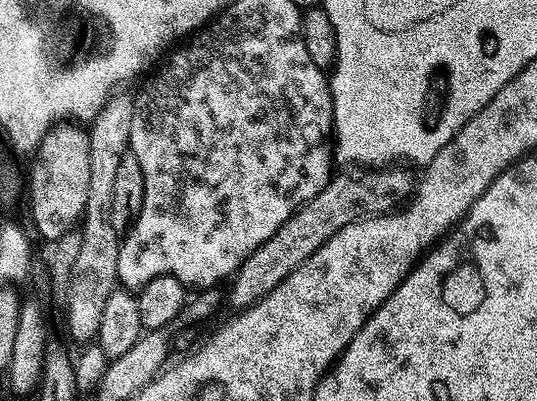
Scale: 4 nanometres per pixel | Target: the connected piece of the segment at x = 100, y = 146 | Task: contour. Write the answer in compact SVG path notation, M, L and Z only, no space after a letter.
M113 94L102 106L98 115L90 121L87 129L90 146L90 187L86 189L86 206L82 223L78 231L82 238L82 247L78 250L78 258L70 274L70 286L66 298L62 301L64 316L68 319L68 332L79 342L93 341L99 334L99 323L102 310L105 309L106 298L117 287L116 271L118 270L118 250L121 237L114 230L108 217L114 178L122 154L130 149L130 118L132 117L133 97Z

